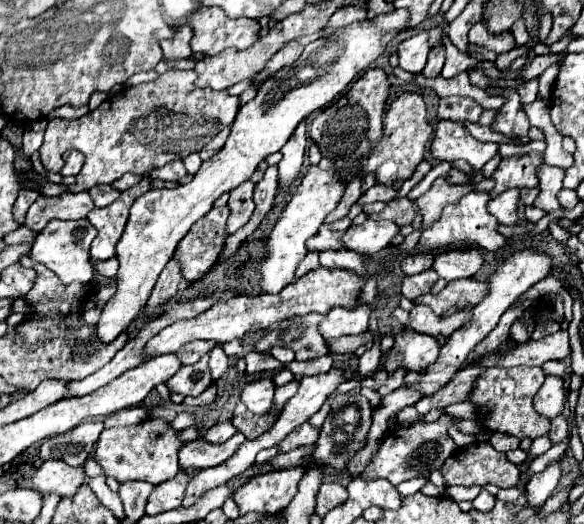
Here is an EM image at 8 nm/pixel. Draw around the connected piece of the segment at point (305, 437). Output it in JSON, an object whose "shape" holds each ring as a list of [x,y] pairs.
{"shape":[[[304,422],[302,426],[298,426],[294,432],[290,432],[280,444],[278,444],[278,454],[284,454],[284,452],[290,452],[294,448],[300,448],[300,446],[310,446],[316,442],[318,438],[318,430],[312,428],[308,422]]]}

